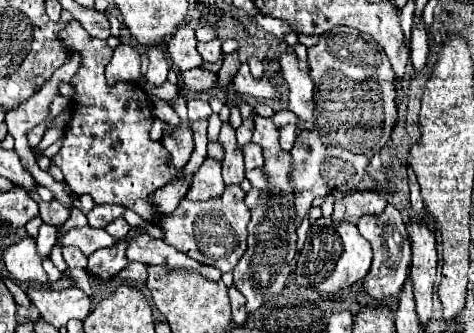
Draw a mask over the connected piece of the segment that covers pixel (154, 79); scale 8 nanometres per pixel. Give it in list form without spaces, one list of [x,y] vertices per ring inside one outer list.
[[[151,47],[147,51],[149,55],[149,71],[147,71],[147,81],[151,85],[161,85],[167,81],[167,71],[169,71],[169,63],[165,59],[165,53],[159,49],[159,47]]]

